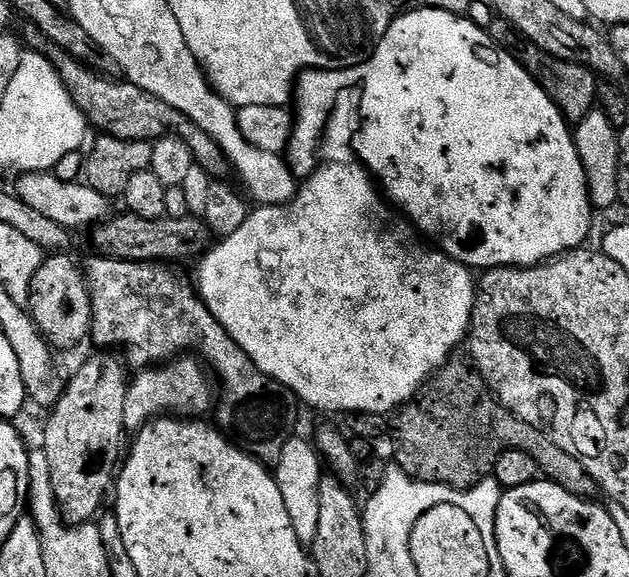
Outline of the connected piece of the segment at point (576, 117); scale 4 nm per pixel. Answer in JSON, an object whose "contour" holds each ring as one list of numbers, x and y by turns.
{"contour":[[495,19,495,22,489,25,489,32,492,39,506,53,511,54,515,60,523,64,525,71,529,71,529,75,547,92,549,99,553,99,555,106,563,112,563,117,568,123,577,123,581,119,585,119,585,115,589,115,596,108,597,77,584,65,569,63,565,59,557,59,553,55,541,51,541,47,520,37,515,28,505,20]]}

